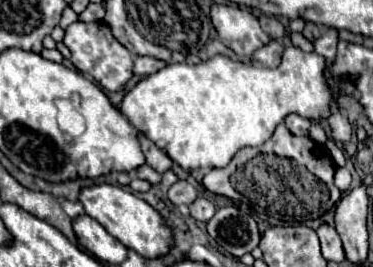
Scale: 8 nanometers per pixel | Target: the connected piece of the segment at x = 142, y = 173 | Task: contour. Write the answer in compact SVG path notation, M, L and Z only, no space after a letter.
M147 164L139 166L139 168L135 170L135 174L137 174L139 178L143 178L143 180L151 182L151 184L157 184L157 182L161 180L161 174L159 174L159 172L155 172L155 170L153 170L151 166L147 166Z

